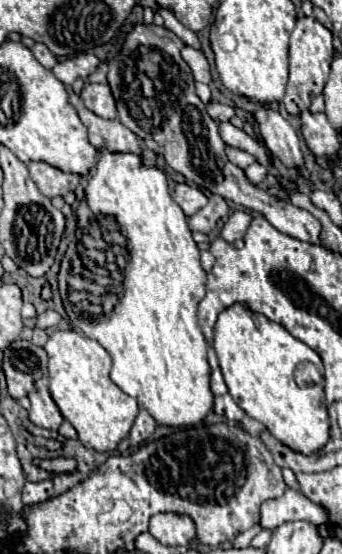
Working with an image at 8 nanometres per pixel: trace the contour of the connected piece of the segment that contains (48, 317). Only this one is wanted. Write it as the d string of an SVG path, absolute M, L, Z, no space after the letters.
M45 311L45 313L41 313L39 317L37 317L37 327L41 327L41 329L47 329L47 327L55 327L55 325L59 325L59 321L61 321L61 315L57 313L57 311Z

